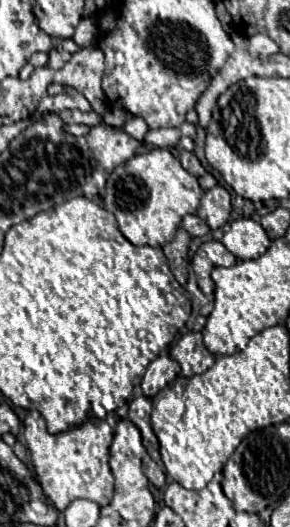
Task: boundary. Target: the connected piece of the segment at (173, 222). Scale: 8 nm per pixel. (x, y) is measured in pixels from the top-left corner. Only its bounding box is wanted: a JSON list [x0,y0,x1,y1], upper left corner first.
[104,149,204,247]

